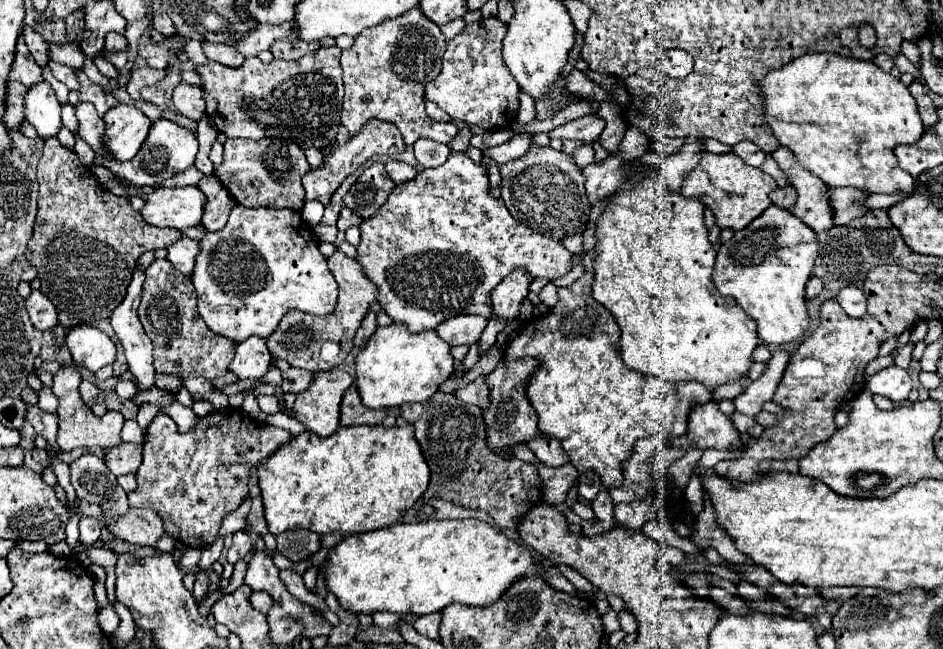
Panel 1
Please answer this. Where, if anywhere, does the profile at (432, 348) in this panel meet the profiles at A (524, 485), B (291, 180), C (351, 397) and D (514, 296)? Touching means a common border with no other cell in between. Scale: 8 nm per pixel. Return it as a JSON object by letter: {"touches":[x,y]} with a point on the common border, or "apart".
{"A":{"touches":[420,401]},"B":"apart","C":{"touches":[361,400]},"D":"apart"}

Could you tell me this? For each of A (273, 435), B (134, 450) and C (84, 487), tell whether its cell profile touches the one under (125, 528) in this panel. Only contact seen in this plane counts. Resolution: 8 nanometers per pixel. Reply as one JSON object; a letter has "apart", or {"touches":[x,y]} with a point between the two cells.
{"A":{"touches":[156,512]},"B":"apart","C":{"touches":[118,517]}}

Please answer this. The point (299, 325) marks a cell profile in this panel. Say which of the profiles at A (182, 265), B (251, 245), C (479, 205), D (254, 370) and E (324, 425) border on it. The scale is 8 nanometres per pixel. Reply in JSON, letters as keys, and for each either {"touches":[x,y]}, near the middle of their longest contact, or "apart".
{"A":"apart","B":{"touches":[309,312]},"C":{"touches":[368,277]},"D":{"touches":[268,348]},"E":{"touches":[325,370]}}

